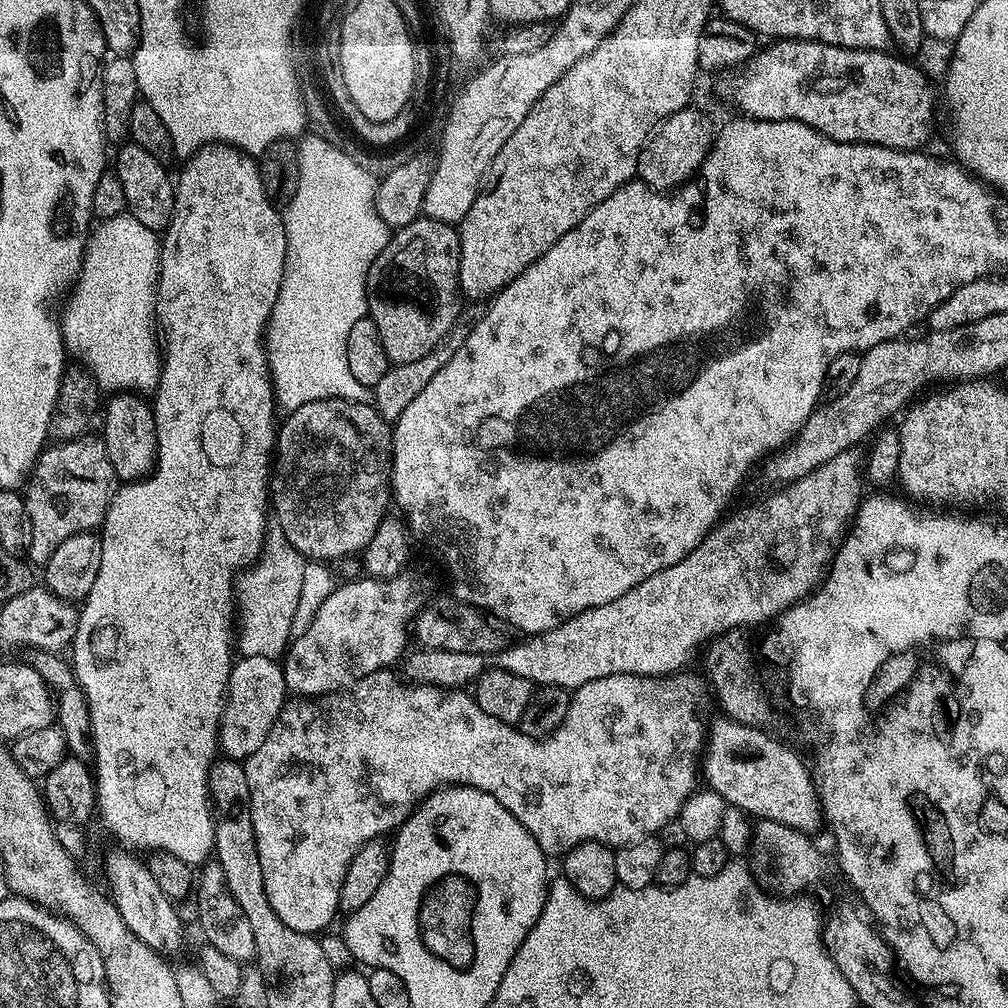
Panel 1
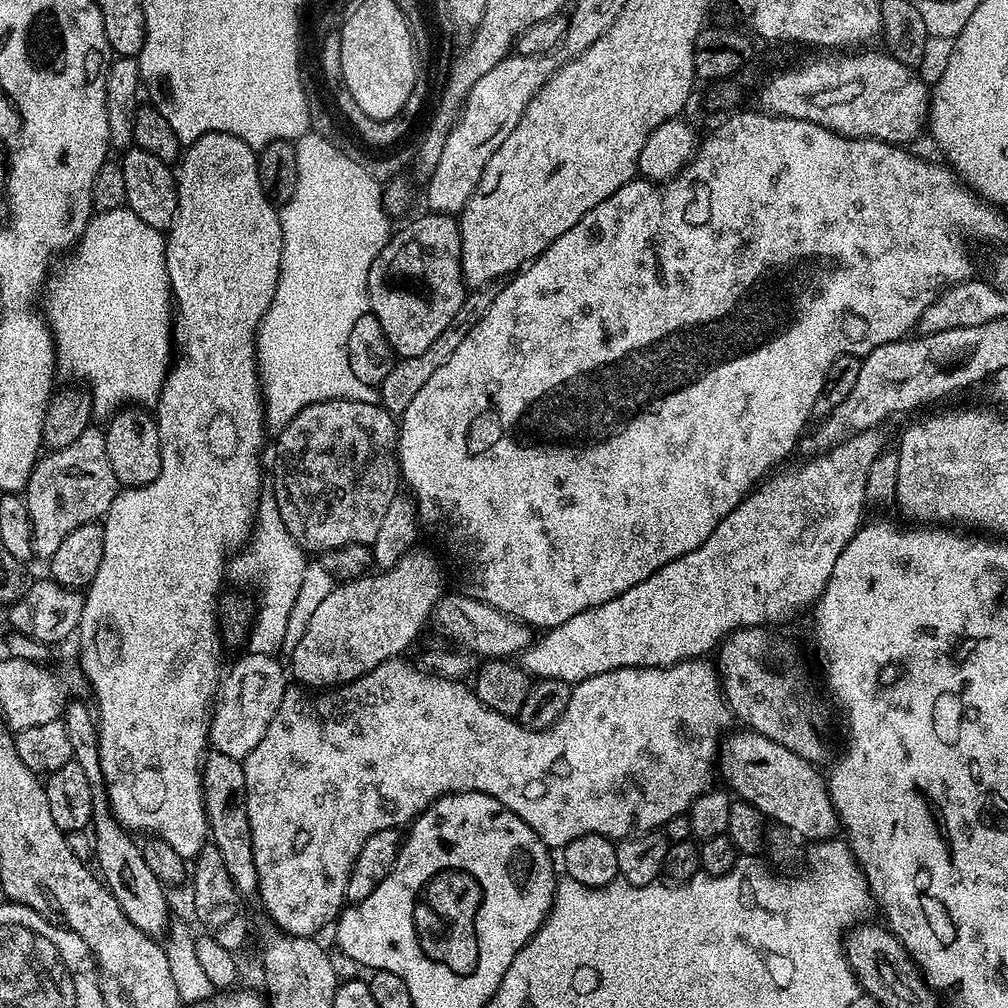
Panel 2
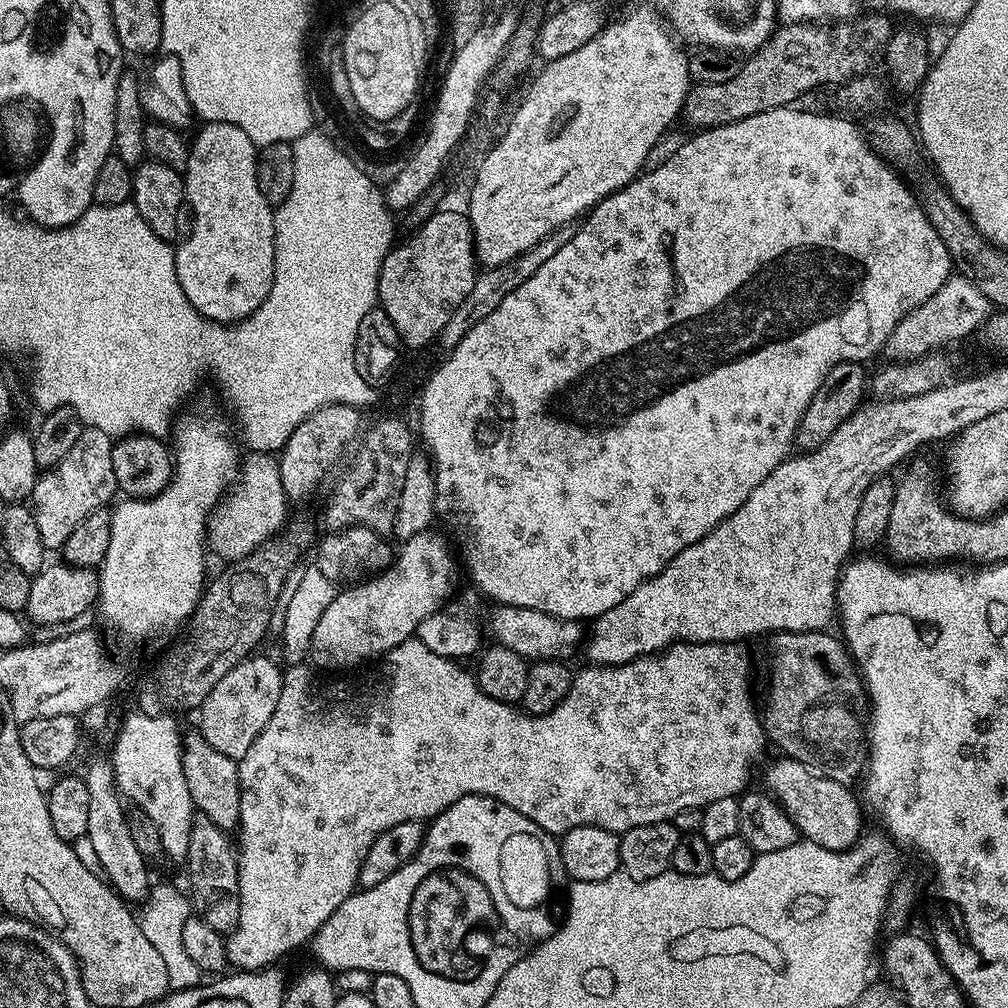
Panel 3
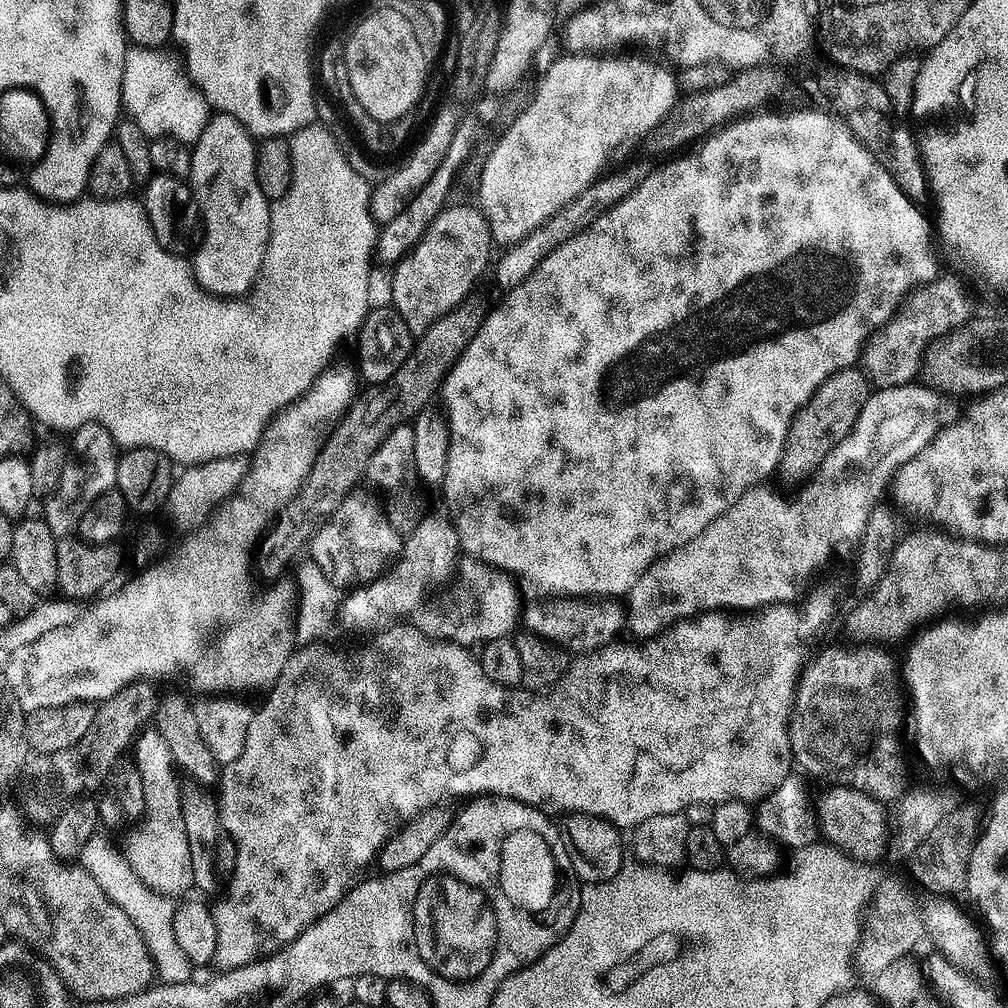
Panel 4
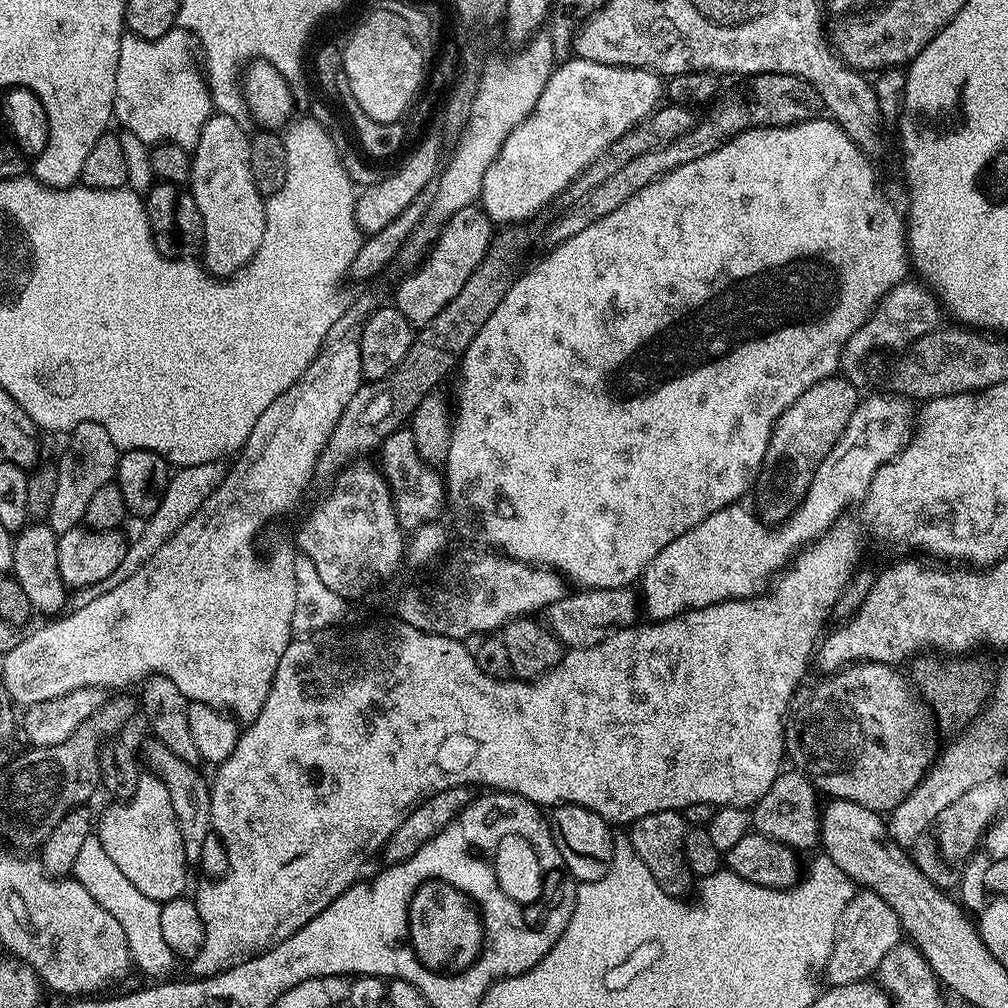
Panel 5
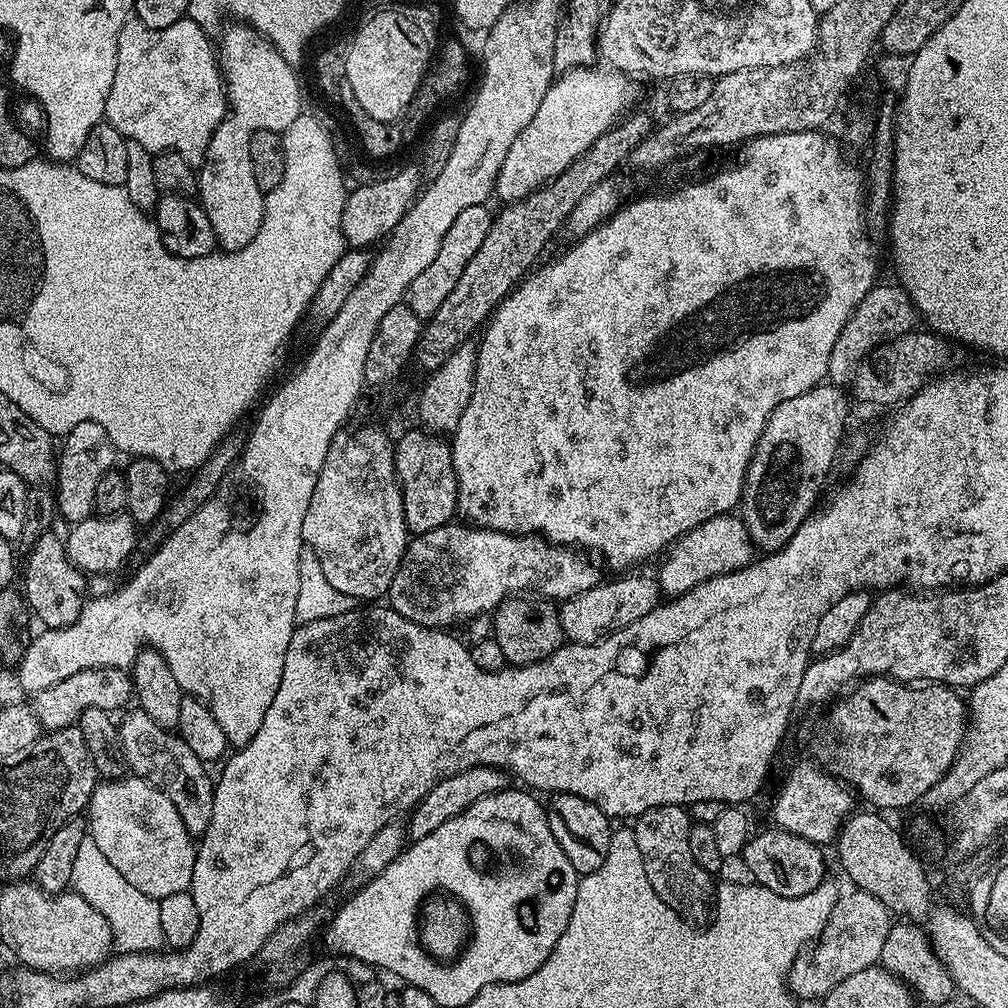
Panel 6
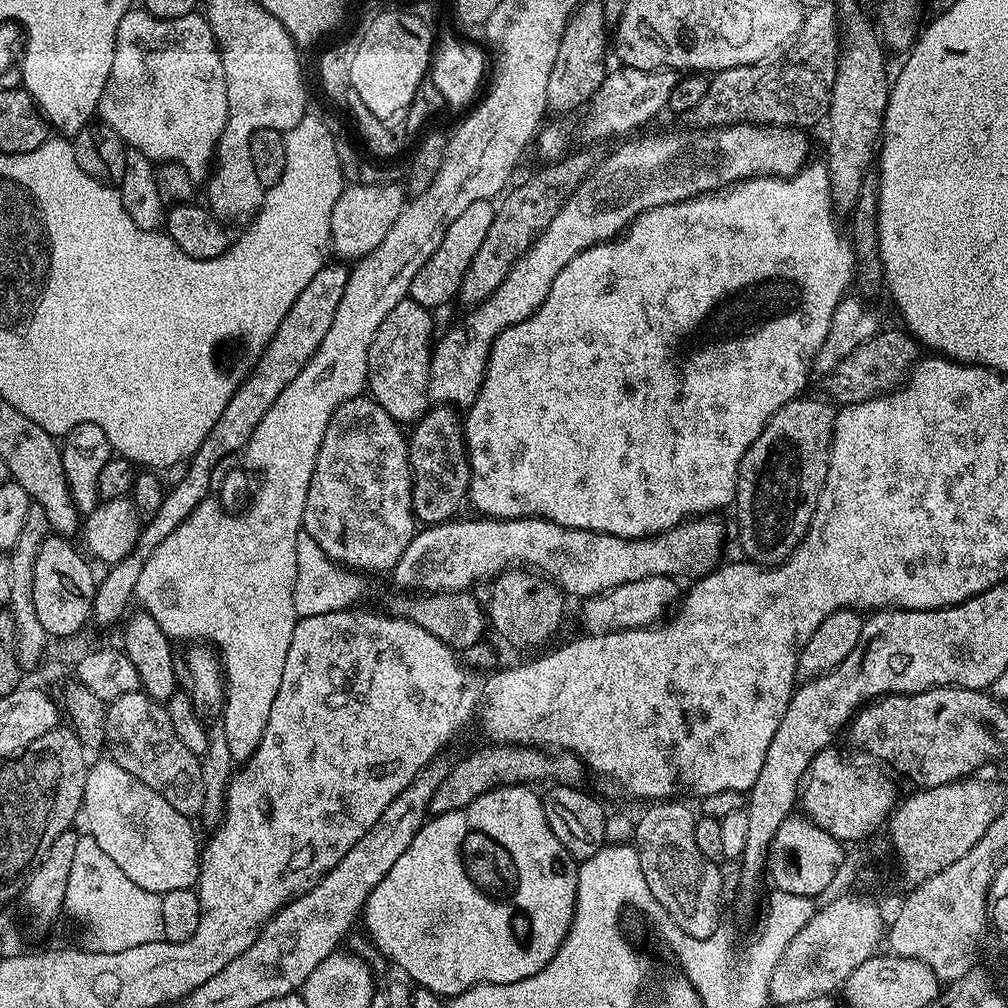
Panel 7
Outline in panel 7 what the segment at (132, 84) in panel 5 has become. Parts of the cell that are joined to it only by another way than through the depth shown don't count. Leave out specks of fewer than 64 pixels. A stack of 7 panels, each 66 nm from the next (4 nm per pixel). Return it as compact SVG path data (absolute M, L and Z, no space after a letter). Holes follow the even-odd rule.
M133 10L128 12L122 22L118 22L118 34L116 35L116 49L114 50L114 66L110 66L110 78L102 90L102 98L98 109L98 116L103 123L112 127L115 132L124 139L125 145L134 150L138 150L144 157L153 162L163 162L166 164L177 164L190 174L190 178L197 182L207 181L210 175L210 165L213 163L216 147L226 130L228 121L228 99L226 98L226 74L222 66L220 48L216 45L216 39L212 33L207 19L203 15L193 14L182 18L154 18L150 13L143 10Z

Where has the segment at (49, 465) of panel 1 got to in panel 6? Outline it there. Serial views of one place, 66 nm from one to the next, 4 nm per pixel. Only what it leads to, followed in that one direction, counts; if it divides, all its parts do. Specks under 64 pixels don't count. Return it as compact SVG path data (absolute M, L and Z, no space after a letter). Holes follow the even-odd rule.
M94 421L78 422L78 426L63 437L61 444L64 445L58 448L54 481L56 511L61 521L68 520L67 523L73 525L93 515L98 482L102 474L113 471L115 464L112 463L118 459L118 453L110 442L110 434Z

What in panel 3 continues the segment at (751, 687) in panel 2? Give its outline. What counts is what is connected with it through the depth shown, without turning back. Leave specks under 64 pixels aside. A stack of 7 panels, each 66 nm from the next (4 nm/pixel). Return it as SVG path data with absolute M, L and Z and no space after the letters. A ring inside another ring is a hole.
M817 630L815 632L773 632L768 644L768 705L762 708L762 723L769 741L772 740L781 748L783 755L790 760L802 762L821 776L828 776L831 780L837 780L840 784L851 785L852 780L859 781L868 763L868 741L866 739L866 724L862 719L852 713L852 708L865 707L866 685L857 669L854 667L853 657L850 655L843 639L839 635L831 636L831 631Z

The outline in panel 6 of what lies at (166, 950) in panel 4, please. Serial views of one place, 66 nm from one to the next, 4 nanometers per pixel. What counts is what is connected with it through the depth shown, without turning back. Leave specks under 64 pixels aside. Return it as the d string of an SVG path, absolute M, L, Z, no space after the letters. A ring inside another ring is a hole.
M86 838L82 846L78 846L78 854L74 857L74 874L72 875L71 887L112 928L112 943L120 952L158 952L165 947L164 935L162 934L162 922L158 919L159 903L153 900L151 896L142 894L114 866L110 866L110 858L98 850L95 840Z

